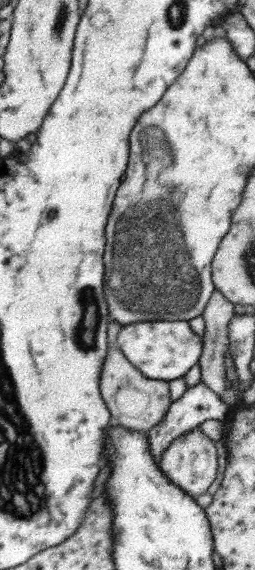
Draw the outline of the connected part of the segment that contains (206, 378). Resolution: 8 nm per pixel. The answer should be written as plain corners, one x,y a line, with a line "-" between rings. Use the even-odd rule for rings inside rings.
213,290
211,296
207,299
207,304
203,313
200,315
205,324
203,329
203,344
201,356
198,358
198,365
200,370
200,380
214,392
221,401
227,404
233,404
239,394
233,388
225,387
225,350
228,350
228,324
234,316
233,304
229,300
223,298
223,294
219,290

